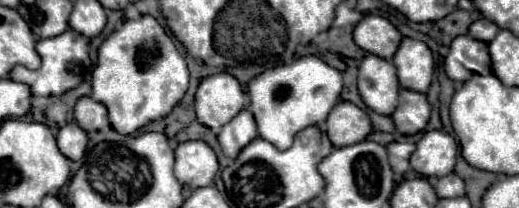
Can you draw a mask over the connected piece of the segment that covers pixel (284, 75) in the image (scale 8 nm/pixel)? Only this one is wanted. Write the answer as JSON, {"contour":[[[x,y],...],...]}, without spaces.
{"contour":[[[303,56],[291,64],[265,70],[249,82],[249,110],[257,120],[259,136],[273,142],[279,150],[287,150],[299,130],[327,120],[331,108],[339,102],[341,88],[341,74],[317,56]]]}

